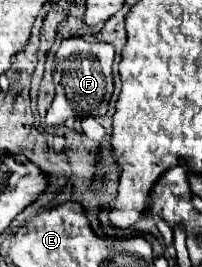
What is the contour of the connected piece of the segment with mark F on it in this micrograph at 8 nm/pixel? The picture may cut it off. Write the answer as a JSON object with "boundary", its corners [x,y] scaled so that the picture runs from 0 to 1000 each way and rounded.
{"boundary":[[[406,142],[307,150],[277,217],[257,300],[277,322],[277,352],[228,419],[228,464],[277,472],[317,464],[337,442],[416,449],[436,434],[495,442],[535,412],[535,382],[554,360],[554,225],[564,172],[515,157],[416,157]]]}

